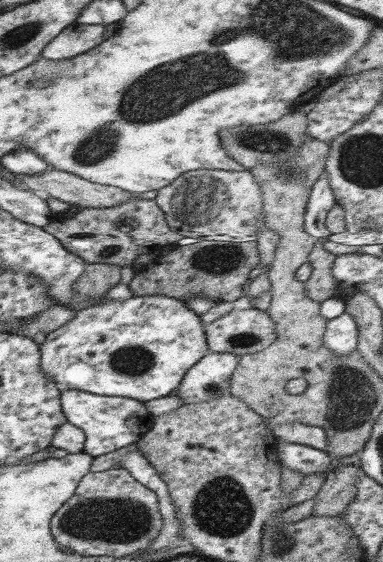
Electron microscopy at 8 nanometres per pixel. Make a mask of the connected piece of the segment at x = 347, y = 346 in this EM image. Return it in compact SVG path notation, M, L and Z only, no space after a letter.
M344 312L327 320L324 334L324 344L335 355L350 355L358 347L359 329L353 316Z

